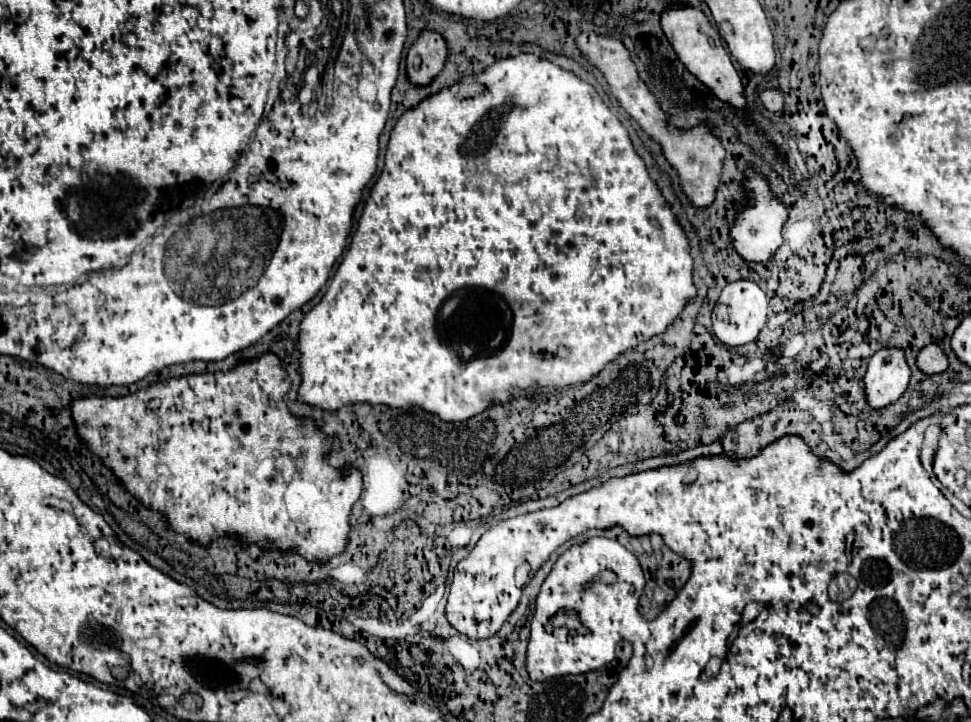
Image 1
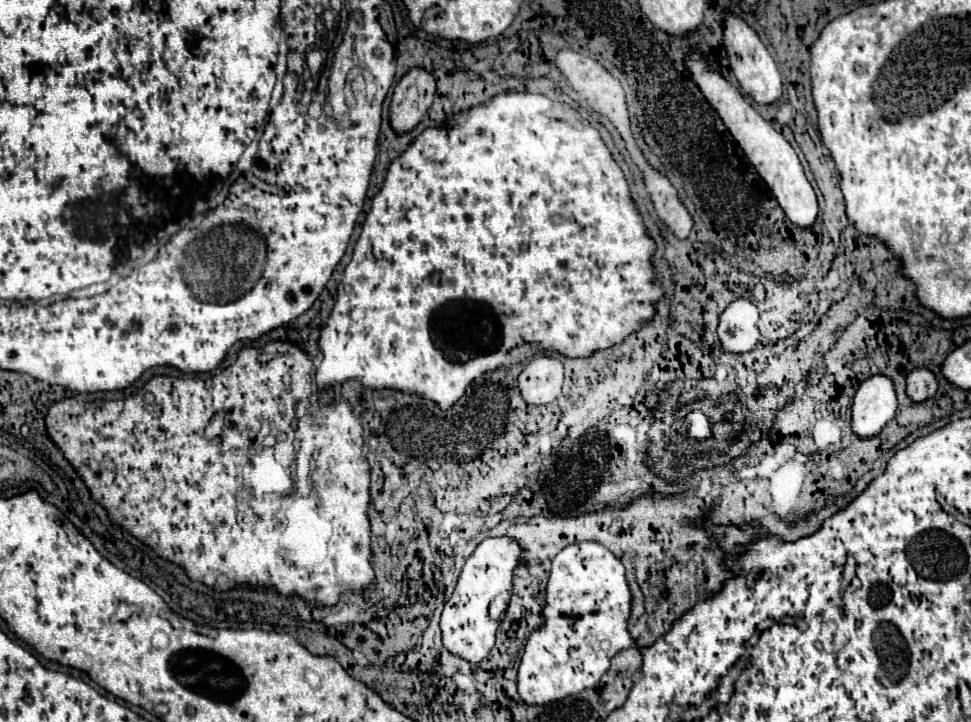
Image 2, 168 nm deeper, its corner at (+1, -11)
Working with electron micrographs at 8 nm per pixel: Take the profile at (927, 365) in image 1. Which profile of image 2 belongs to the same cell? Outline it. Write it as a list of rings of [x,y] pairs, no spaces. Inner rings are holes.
[[[916,368],[906,376],[906,394],[912,402],[924,402],[938,390],[938,382],[928,368]]]

